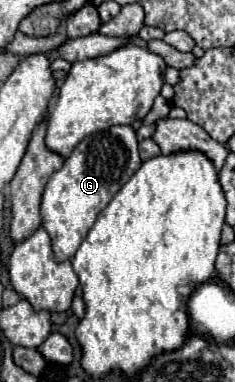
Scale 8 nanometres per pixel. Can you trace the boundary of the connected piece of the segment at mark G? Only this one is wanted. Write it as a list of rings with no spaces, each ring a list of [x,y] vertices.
[[[111,126],[109,130],[95,132],[83,138],[75,146],[61,170],[57,170],[49,178],[41,200],[43,228],[51,236],[57,262],[75,256],[97,214],[123,188],[123,184],[133,176],[133,172],[137,172],[139,166],[141,158],[137,152],[137,136],[131,126]]]

